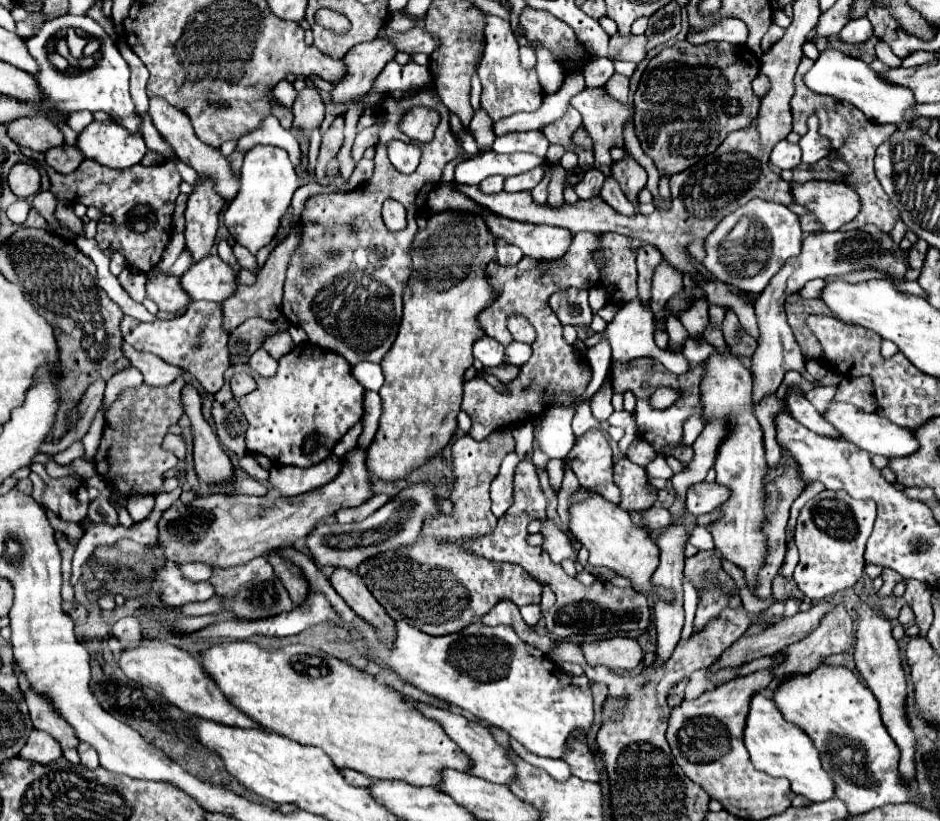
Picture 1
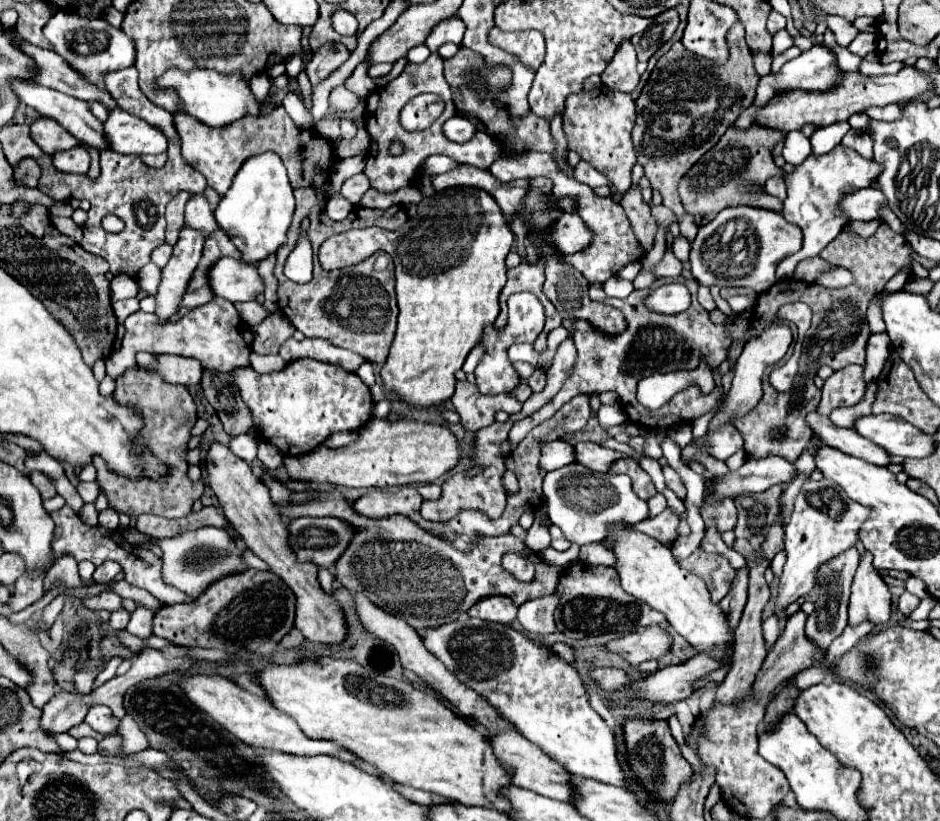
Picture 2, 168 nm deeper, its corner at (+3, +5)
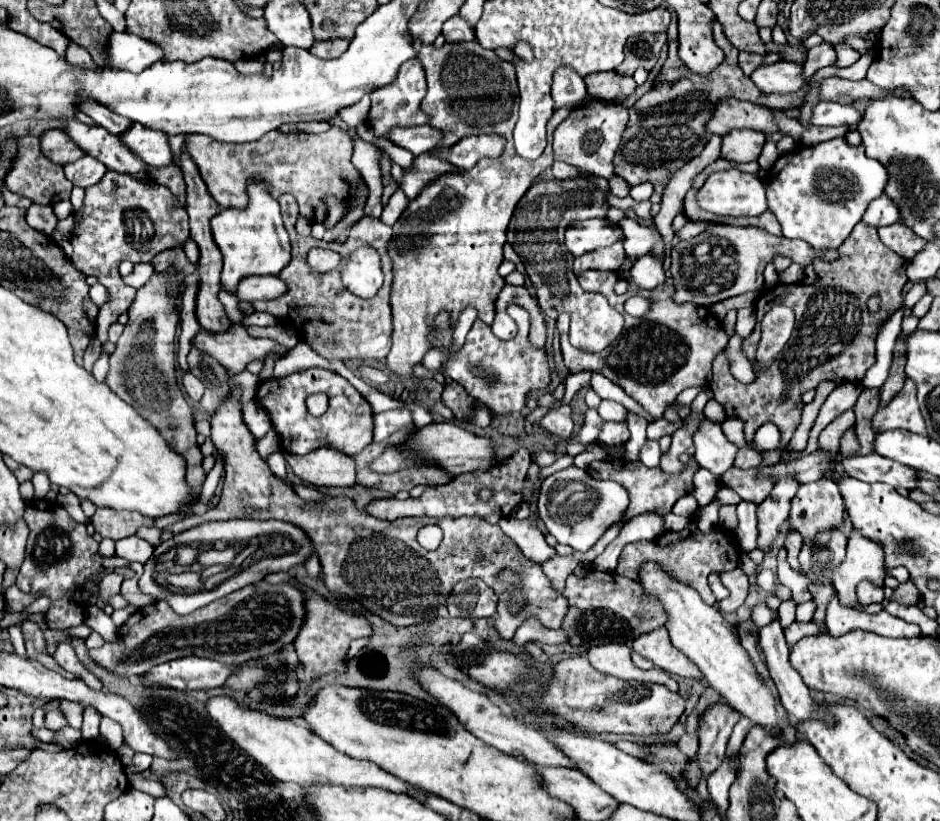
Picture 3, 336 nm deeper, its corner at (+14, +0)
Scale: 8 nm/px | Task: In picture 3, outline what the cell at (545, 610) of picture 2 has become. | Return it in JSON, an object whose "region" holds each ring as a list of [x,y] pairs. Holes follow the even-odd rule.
{"region":[[[529,616],[515,632],[513,642],[523,646],[527,642],[543,642],[543,644],[565,644],[565,632],[545,628],[535,616]]]}

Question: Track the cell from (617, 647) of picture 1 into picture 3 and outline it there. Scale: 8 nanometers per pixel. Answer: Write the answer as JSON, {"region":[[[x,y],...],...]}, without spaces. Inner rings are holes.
{"region":[[[657,628],[649,634],[641,634],[633,642],[633,652],[641,654],[643,658],[651,660],[655,666],[663,668],[669,674],[679,674],[687,678],[701,678],[701,672],[697,672],[695,664],[687,660],[683,652],[679,652],[671,642],[665,628]]]}

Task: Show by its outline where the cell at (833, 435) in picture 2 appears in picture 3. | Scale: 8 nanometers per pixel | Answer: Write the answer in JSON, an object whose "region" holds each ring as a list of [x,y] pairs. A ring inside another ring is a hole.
{"region":[[[875,452],[865,454],[865,456],[839,456],[837,460],[843,470],[861,482],[885,482],[891,484],[893,488],[903,486],[907,490],[915,488],[917,474],[913,468],[905,464],[897,464],[889,458],[877,456]]]}

